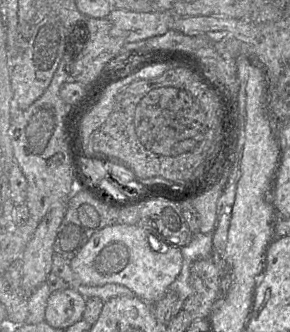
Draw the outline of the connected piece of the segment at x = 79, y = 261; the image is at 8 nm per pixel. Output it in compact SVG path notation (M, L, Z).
M115 223L95 233L69 265L83 285L120 284L150 305L160 301L182 268L181 248L169 245L140 225Z

